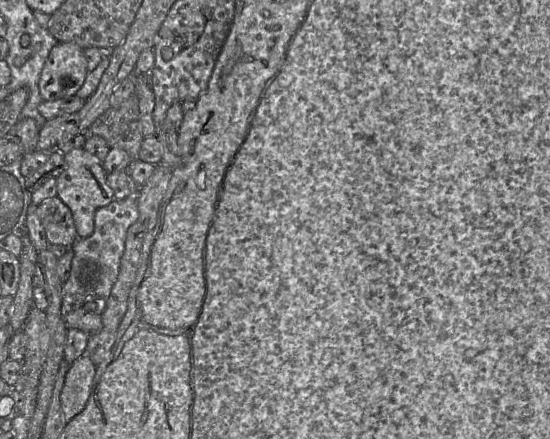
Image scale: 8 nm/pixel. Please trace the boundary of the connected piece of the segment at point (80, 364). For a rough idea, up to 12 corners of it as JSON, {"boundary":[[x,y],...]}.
{"boundary":[[70,364],[60,394],[66,423],[85,408],[96,365]]}

